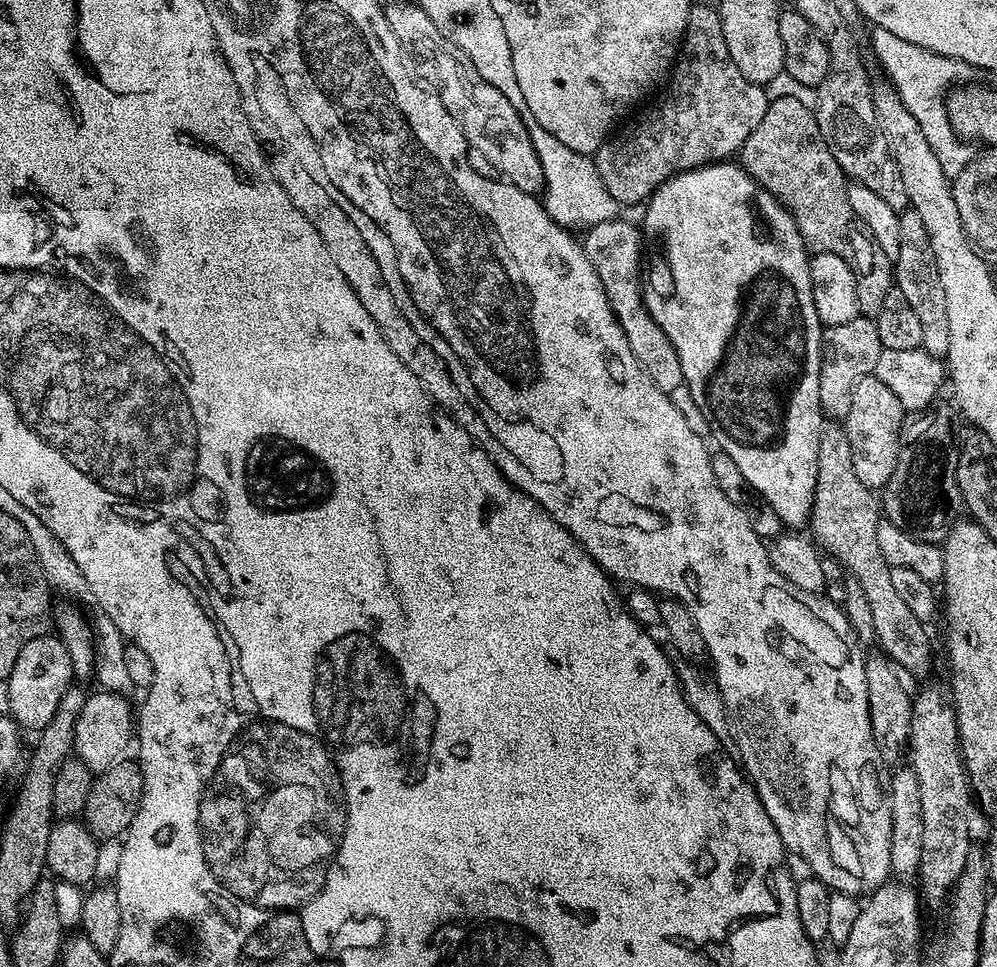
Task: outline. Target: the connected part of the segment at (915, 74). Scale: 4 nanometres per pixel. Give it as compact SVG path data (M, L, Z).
M873 27L871 31L872 52L877 62L884 67L885 74L889 76L885 77L895 88L898 98L902 98L906 110L914 114L914 122L922 126L922 134L926 134L926 142L930 142L930 150L934 150L938 162L942 162L942 170L949 178L962 174L973 158L974 149L971 143L961 140L953 130L946 97L957 86L967 85L971 81L968 79L974 75L972 65L931 52L922 46L914 46L914 42L906 42L906 38L890 34L890 30Z

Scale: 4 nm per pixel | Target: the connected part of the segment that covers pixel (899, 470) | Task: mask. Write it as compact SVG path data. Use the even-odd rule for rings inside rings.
M939 404L905 419L900 434L898 466L882 490L882 512L887 523L931 544L940 544L948 537L964 508L956 477L958 439L952 433L952 412L946 405Z

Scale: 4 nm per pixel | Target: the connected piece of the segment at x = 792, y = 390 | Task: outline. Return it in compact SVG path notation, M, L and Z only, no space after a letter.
M713 162L701 168L692 168L688 172L680 172L672 176L662 186L658 186L655 194L648 197L643 205L644 224L642 223L643 253L640 270L640 294L644 297L644 305L662 326L666 338L674 346L678 354L678 362L682 362L684 375L690 394L702 410L708 423L711 439L716 439L719 451L730 454L734 458L738 470L746 482L756 491L760 500L770 502L774 506L774 514L784 523L785 529L800 530L812 519L814 506L814 486L818 482L818 442L820 429L826 423L826 417L820 411L818 398L818 378L820 377L820 357L822 355L822 325L814 306L814 290L810 282L809 249L804 246L804 239L796 225L796 219L788 209L756 181L739 163Z

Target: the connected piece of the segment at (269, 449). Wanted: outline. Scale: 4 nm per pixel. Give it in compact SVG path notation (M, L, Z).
M260 432L260 436L252 436L252 440L248 440L244 456L240 456L240 484L244 484L244 496L248 496L248 504L252 504L260 516L292 516L292 512L316 512L316 508L332 504L332 496L336 496L336 472L328 468L328 460L320 460L312 448L304 448L300 440L284 436L284 432Z

